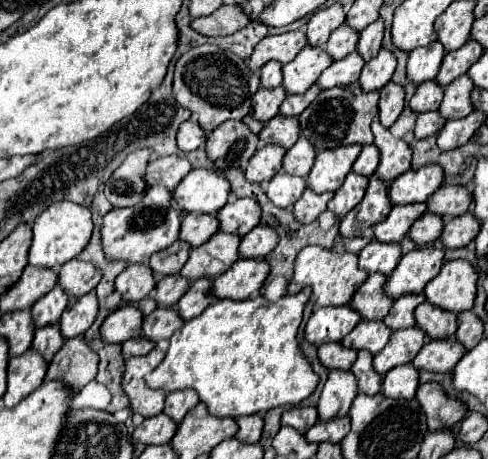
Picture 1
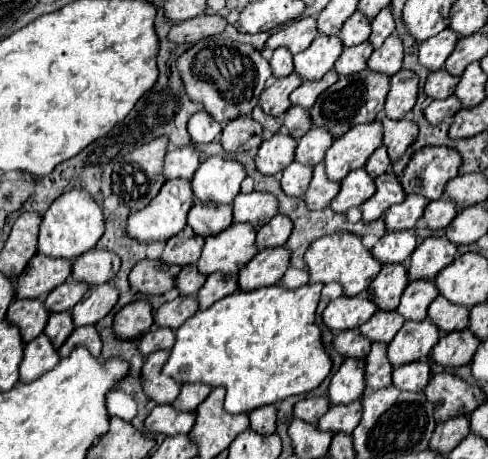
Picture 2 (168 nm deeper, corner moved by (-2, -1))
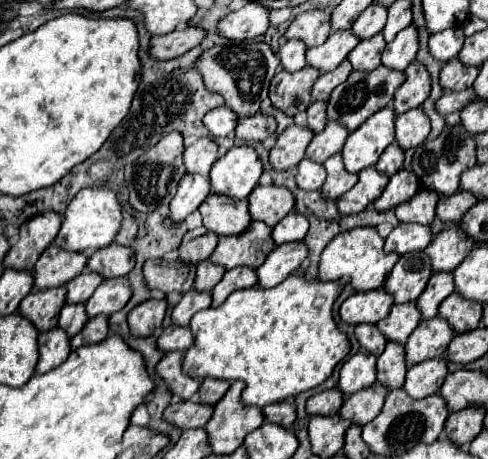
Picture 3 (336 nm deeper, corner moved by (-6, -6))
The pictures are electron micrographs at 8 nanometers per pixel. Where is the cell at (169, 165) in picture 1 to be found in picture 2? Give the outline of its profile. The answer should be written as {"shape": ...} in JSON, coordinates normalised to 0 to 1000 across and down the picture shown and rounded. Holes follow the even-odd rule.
{"shape":[[[375,318],[350,327],[338,344],[338,379],[346,388],[395,388],[412,357],[412,327],[404,318]]]}

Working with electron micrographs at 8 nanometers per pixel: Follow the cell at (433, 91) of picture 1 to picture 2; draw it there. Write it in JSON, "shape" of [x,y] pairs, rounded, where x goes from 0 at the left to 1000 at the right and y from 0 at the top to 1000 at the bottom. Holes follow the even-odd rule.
{"shape":[[[904,148],[879,161],[871,179],[871,205],[879,214],[916,214],[932,200],[936,183],[941,183],[941,166],[928,166],[912,148]]]}

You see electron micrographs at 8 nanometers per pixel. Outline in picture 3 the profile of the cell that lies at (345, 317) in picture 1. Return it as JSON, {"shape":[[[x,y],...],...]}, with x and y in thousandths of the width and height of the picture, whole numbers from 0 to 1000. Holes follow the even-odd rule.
{"shape":[[[768,630],[752,638],[727,638],[703,656],[695,691],[715,708],[756,704],[768,708],[801,678],[805,647],[789,630]]]}

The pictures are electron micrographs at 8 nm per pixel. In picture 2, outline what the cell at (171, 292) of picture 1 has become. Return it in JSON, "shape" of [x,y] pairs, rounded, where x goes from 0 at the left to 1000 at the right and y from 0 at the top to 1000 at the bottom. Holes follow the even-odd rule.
{"shape":[[[383,575],[367,593],[359,627],[367,632],[371,645],[400,645],[412,632],[412,623],[420,619],[420,610],[424,610],[424,601],[404,588],[404,575]]]}

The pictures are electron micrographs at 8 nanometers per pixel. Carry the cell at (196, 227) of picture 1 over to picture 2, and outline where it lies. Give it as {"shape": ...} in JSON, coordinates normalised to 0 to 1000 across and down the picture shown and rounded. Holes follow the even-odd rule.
{"shape":[[[404,440],[387,458],[383,488],[400,501],[400,510],[424,519],[449,510],[465,492],[477,488],[477,453],[469,444],[416,444]]]}

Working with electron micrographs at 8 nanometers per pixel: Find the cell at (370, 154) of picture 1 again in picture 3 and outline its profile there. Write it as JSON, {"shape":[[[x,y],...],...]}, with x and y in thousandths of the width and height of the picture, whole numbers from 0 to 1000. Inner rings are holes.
{"shape":[[[801,312],[801,316],[785,329],[785,338],[781,338],[781,346],[773,351],[768,368],[777,368],[777,377],[801,386],[801,381],[809,381],[809,377],[822,368],[822,359],[826,359],[826,325],[818,325],[814,312]]]}

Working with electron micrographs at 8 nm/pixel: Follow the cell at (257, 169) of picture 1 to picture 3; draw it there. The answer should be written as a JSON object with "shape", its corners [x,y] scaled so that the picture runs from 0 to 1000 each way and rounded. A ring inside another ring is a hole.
{"shape":[[[609,272],[588,277],[576,294],[568,294],[568,312],[551,333],[555,364],[568,373],[592,373],[609,364],[637,303],[641,290],[629,277],[609,277]]]}

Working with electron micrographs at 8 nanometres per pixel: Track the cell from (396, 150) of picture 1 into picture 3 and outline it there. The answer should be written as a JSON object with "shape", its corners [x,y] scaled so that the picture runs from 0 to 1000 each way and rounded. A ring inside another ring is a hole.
{"shape":[[[842,237],[809,259],[809,307],[822,325],[859,320],[879,294],[879,259],[863,237]]]}

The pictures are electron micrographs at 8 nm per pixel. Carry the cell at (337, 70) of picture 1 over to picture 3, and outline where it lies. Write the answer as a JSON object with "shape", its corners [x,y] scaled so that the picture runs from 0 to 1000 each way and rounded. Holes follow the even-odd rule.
{"shape":[[[773,72],[773,76],[760,81],[760,85],[736,89],[736,98],[715,115],[711,129],[719,133],[719,146],[732,150],[732,155],[764,155],[764,150],[777,146],[777,137],[781,137],[777,111],[785,115],[785,102],[789,102],[785,76]]]}

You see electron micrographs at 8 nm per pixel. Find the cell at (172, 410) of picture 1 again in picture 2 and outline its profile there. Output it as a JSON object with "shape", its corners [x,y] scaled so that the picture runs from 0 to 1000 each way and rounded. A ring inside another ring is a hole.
{"shape":[[[412,832],[379,837],[379,841],[371,845],[367,867],[355,876],[355,885],[367,889],[367,893],[379,893],[379,898],[383,898],[383,893],[400,893],[400,889],[428,863],[432,850],[436,850],[432,841],[420,841],[420,837],[412,837]]]}

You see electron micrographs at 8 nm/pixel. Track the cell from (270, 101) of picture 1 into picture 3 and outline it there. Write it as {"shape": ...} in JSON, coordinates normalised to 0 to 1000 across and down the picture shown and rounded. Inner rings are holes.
{"shape":[[[621,146],[609,159],[572,155],[551,190],[551,216],[564,237],[600,255],[637,229],[637,190],[650,176],[654,155]]]}

